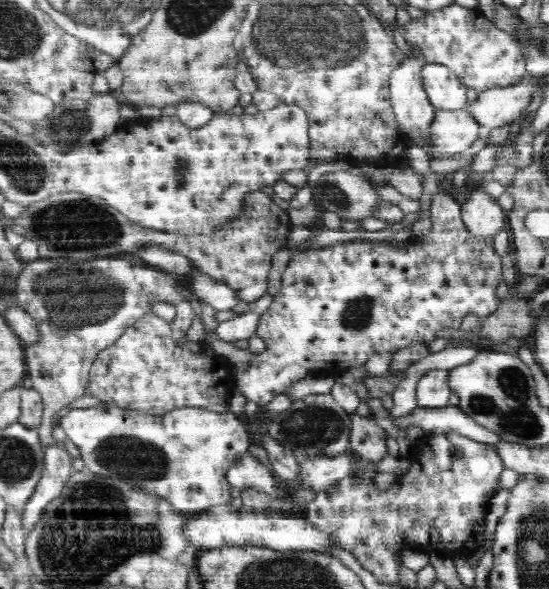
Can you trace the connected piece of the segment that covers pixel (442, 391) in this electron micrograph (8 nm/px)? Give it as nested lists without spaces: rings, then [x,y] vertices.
[[[434,369],[430,375],[417,381],[418,407],[436,409],[449,406],[452,391],[448,387],[448,371]]]

